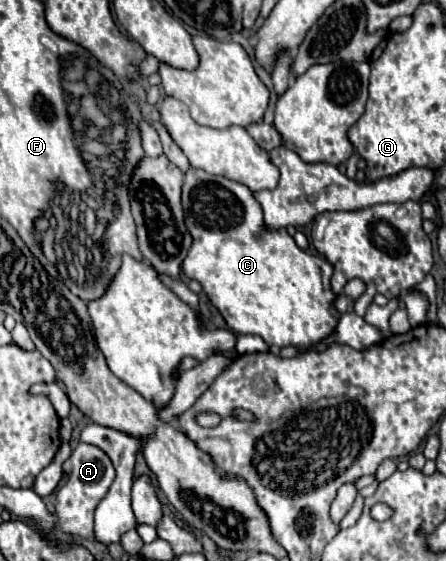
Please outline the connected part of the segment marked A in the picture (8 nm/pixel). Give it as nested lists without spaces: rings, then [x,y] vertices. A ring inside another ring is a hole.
[[[78,443],[70,459],[64,463],[64,475],[68,479],[56,493],[58,527],[68,535],[78,535],[84,539],[94,540],[94,509],[102,501],[102,497],[108,493],[114,481],[112,461],[100,447],[90,443]]]

